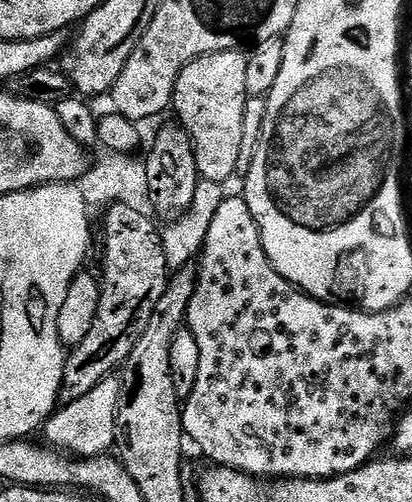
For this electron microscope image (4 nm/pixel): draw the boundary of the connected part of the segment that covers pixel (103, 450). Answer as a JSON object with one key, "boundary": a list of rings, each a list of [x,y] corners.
{"boundary":[[[109,375],[93,390],[89,390],[89,394],[64,403],[62,407],[47,417],[47,423],[41,429],[41,436],[44,436],[42,439],[50,447],[75,458],[102,456],[110,453],[115,447],[119,382],[118,375]]]}

